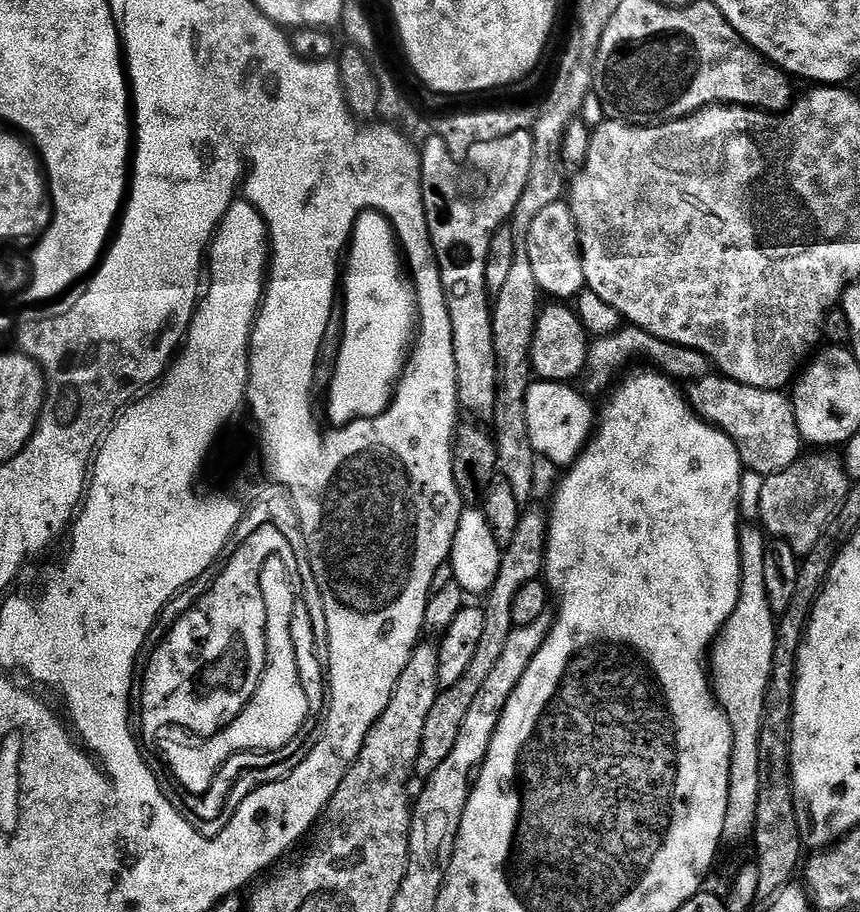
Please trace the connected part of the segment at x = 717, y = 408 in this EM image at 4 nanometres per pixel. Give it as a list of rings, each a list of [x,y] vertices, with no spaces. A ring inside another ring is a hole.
[[[714,372],[691,381],[689,386],[686,396],[693,411],[731,437],[747,471],[772,476],[803,455],[804,441],[796,428],[791,399],[785,393],[758,390]]]

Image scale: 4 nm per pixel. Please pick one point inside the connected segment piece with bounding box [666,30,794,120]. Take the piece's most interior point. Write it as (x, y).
(733, 73)

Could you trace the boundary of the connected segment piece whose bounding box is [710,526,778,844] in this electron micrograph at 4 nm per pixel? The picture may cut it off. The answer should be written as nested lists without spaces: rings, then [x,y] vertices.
[[[745,527],[740,534],[740,597],[734,614],[720,629],[710,649],[710,683],[714,695],[728,715],[732,727],[732,765],[728,809],[724,822],[725,841],[738,844],[751,837],[756,824],[758,794],[760,793],[760,759],[758,738],[762,730],[762,714],[766,690],[772,673],[772,659],[776,645],[777,617],[767,597],[763,558],[766,533],[763,527]]]

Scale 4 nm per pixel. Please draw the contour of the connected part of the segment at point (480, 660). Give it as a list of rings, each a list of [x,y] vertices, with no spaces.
[[[532,512],[521,515],[518,522],[517,534],[510,546],[503,549],[500,558],[500,569],[498,570],[498,578],[494,582],[494,586],[486,593],[486,602],[483,601],[484,625],[482,629],[482,642],[478,642],[478,651],[475,652],[474,658],[470,661],[470,667],[466,669],[466,674],[462,674],[462,678],[458,678],[458,682],[454,682],[454,686],[443,689],[440,697],[434,702],[434,706],[430,710],[430,718],[426,718],[426,730],[422,734],[422,746],[420,747],[420,757],[416,759],[414,768],[417,773],[421,772],[421,777],[427,778],[432,775],[434,770],[438,770],[438,766],[442,766],[442,762],[446,762],[446,758],[450,754],[450,750],[454,750],[454,742],[458,742],[458,730],[462,730],[462,722],[466,722],[466,714],[470,711],[470,706],[474,703],[478,690],[482,690],[482,686],[486,682],[487,676],[494,670],[498,658],[502,655],[502,650],[509,641],[510,634],[513,629],[512,619],[513,611],[511,607],[514,604],[514,598],[518,592],[522,590],[531,580],[541,579],[544,572],[544,558],[548,546],[548,521],[549,517],[544,516],[540,512]]]

